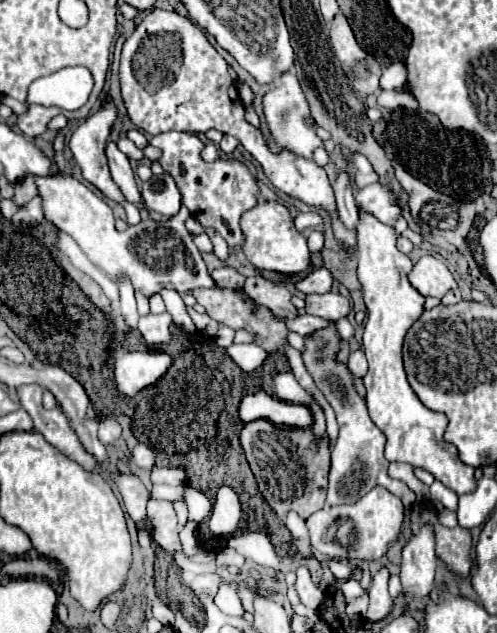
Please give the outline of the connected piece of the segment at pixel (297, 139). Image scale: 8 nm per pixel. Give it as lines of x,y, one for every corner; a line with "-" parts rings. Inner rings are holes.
285,73
277,85
263,97
263,109
267,117
267,127
271,131
271,137
275,143
279,143
283,149
289,149
297,155
303,155
311,159
311,151
321,145
321,139
315,135
315,131
303,123
303,117
309,117
309,107
303,97
301,85
293,73

